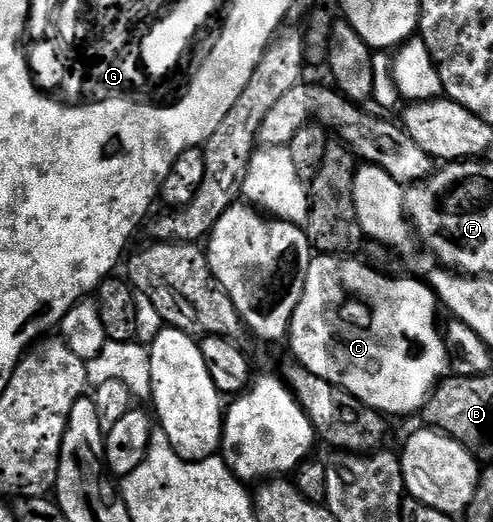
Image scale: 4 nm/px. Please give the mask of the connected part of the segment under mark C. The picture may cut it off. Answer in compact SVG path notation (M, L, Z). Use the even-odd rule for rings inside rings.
M317 254L310 259L303 277L305 289L296 297L297 305L289 320L287 345L297 355L294 356L296 363L311 370L311 374L319 374L319 378L327 378L327 382L355 394L355 398L376 412L390 417L420 413L434 388L451 372L449 345L439 324L437 328L437 293L428 283L388 280L383 273L349 259L353 258L341 254Z

